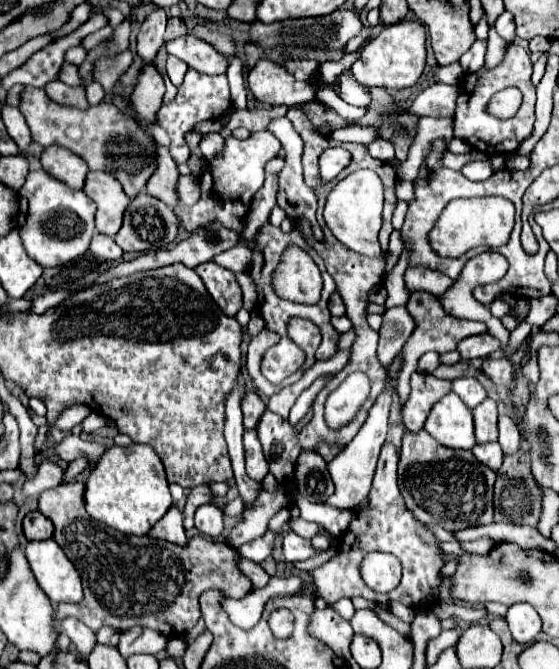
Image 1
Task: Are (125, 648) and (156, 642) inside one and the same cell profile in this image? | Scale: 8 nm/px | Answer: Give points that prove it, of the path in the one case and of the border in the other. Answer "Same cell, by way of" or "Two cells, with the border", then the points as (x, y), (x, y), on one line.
Same cell, by way of (126, 649)

